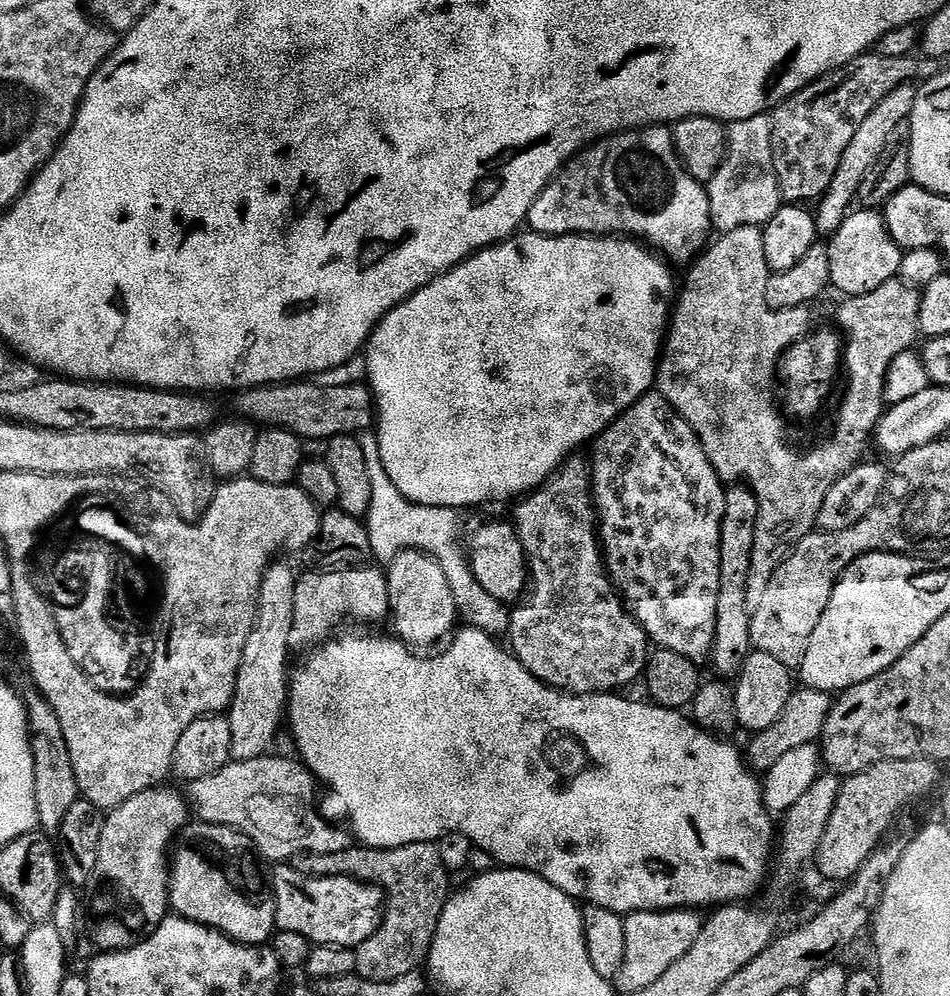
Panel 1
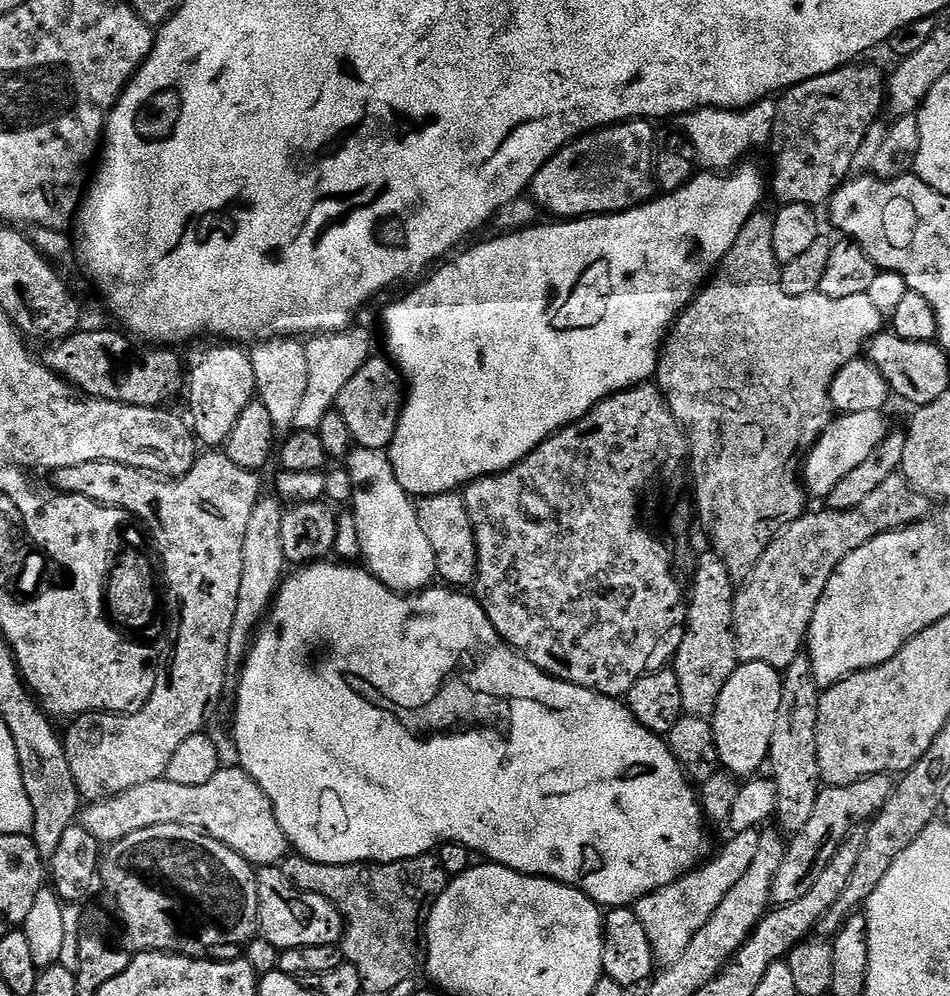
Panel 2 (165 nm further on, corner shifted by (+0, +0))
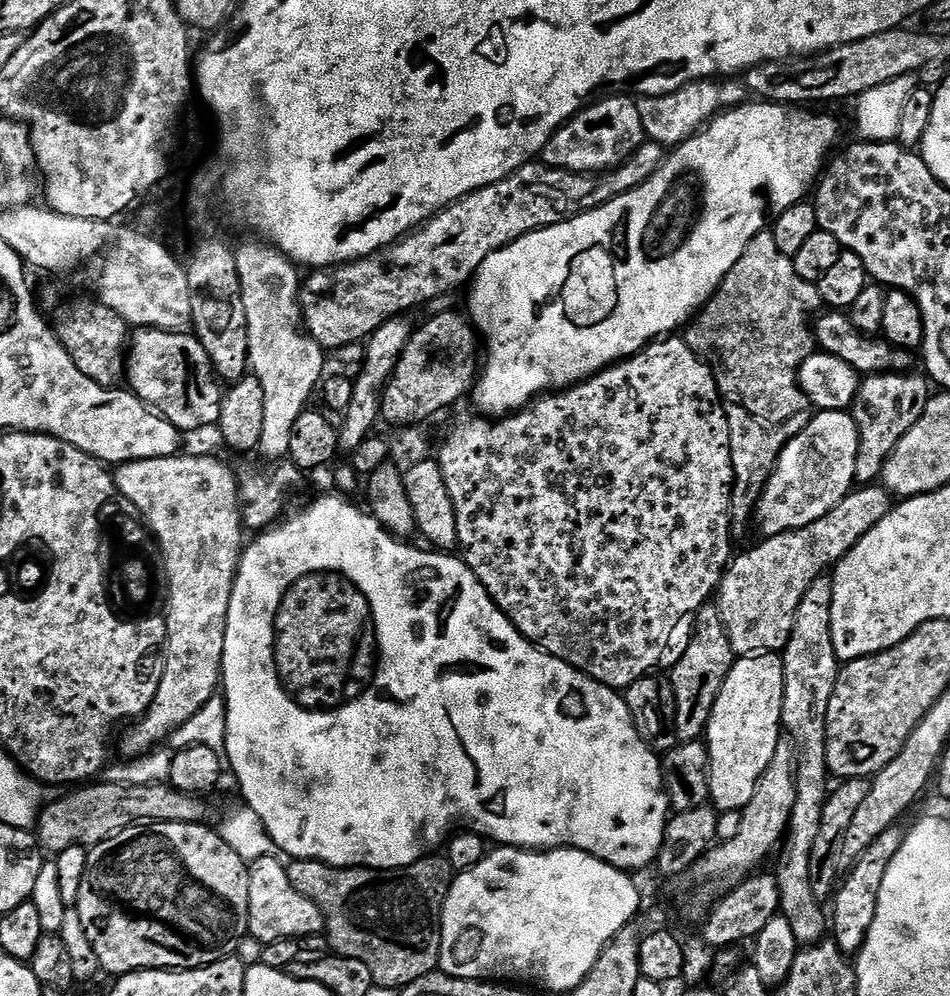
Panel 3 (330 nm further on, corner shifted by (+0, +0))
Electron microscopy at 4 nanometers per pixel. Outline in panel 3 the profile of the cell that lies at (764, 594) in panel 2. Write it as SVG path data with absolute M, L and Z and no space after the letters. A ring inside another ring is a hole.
M860 486L849 492L830 514L818 518L818 522L810 522L810 526L802 526L793 532L783 532L777 536L769 536L761 539L757 548L744 552L735 557L724 570L724 577L720 579L720 586L714 596L714 607L719 610L724 623L724 629L728 635L728 641L733 653L737 657L751 656L761 652L783 653L784 647L794 626L794 614L798 610L798 602L802 602L802 594L810 588L810 582L814 582L820 576L825 575L837 564L848 551L894 506L894 497L883 486Z

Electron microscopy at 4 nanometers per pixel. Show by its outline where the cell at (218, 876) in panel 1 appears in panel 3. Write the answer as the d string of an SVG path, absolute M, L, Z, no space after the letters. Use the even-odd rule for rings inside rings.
M148 822L143 826L133 826L103 840L101 844L94 844L88 848L88 861L82 878L82 886L78 890L78 902L75 908L82 922L82 929L90 940L90 945L98 956L101 969L109 972L112 978L119 978L131 972L143 972L145 968L205 968L231 956L237 951L237 944L248 931L248 903L250 902L249 865L245 863L221 838L215 827L207 828L204 822L183 824L182 822Z

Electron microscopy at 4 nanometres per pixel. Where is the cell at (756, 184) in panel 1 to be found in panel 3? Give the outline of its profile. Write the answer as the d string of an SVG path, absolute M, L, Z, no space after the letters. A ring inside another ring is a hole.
M713 78L710 80L695 80L689 84L682 85L665 96L645 96L639 101L640 113L642 114L642 126L645 137L649 141L675 146L683 140L688 140L699 132L705 124L721 112L737 108L739 104L749 99L747 83L736 78Z

